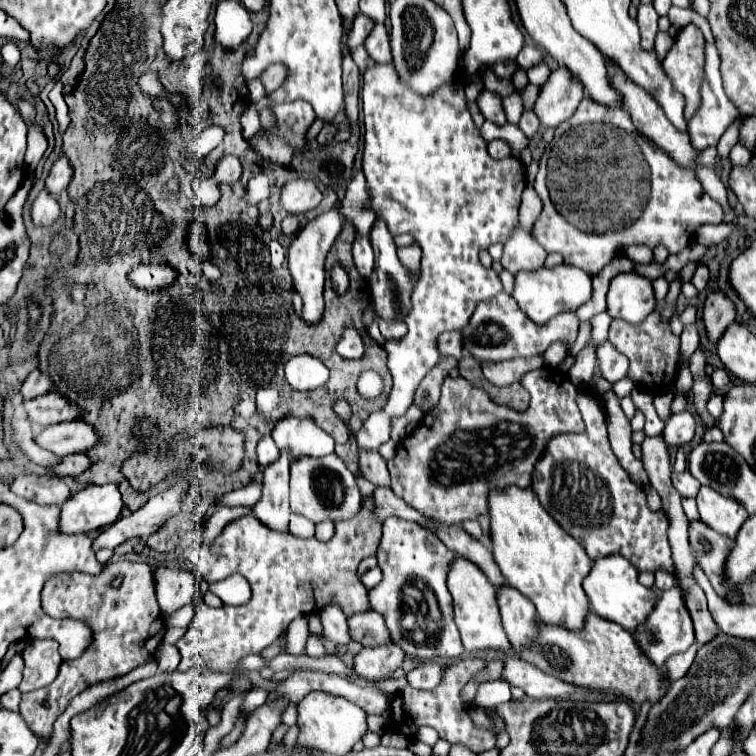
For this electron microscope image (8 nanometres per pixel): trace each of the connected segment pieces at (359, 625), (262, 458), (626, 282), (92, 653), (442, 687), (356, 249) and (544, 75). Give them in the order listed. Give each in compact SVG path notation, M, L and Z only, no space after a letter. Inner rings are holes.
M367 612L357 614L347 620L351 628L351 636L355 642L361 642L363 646L387 646L391 642L389 630L385 628L383 616L379 612Z
M263 436L257 444L257 460L259 460L259 466L265 468L269 462L273 462L275 458L279 456L279 448L275 446L273 438L271 436Z
M623 272L611 280L607 294L607 312L613 318L641 322L655 308L651 282L637 272Z
M113 560L107 562L97 576L83 572L55 574L41 590L41 606L53 618L79 618L91 622L93 630L93 644L89 650L75 660L65 660L53 684L21 696L19 714L23 716L25 724L35 736L49 740L53 722L59 714L63 714L73 696L99 682L125 676L131 670L155 660L155 652L165 636L165 622L155 600L153 572L145 562ZM117 574L123 574L125 578L119 590L109 586L109 580Z
M467 658L467 660L459 660L459 662L453 662L451 666L445 666L443 670L443 676L441 676L441 682L435 690L431 692L421 692L421 690L415 690L415 688L405 688L403 694L395 694L393 700L391 700L391 726L405 734L407 738L413 738L417 734L417 728L421 726L431 726L439 732L439 736L451 744L455 742L461 742L465 744L467 748L471 748L473 752L483 752L483 750L491 750L495 748L495 742L497 742L497 732L499 730L505 730L505 722L501 720L499 714L493 715L489 709L486 708L486 714L488 715L489 722L491 722L491 730L483 730L479 726L473 724L471 720L471 714L469 714L469 708L465 704L465 700L461 698L461 690L463 686L475 678L475 674L479 674L481 670L485 670L487 662L481 660L481 658Z
M357 234L355 242L353 242L353 256L355 256L359 274L363 278L369 278L369 274L373 272L373 250L371 250L369 240L365 240L361 234Z
M541 62L541 64L537 64L537 66L533 66L533 68L527 70L529 82L535 84L535 86L543 86L547 82L549 74L551 74L551 70L549 70L549 66L545 62Z

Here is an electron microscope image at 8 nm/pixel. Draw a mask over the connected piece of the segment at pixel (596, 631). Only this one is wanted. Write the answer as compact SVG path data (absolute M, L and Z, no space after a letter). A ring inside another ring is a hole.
M595 612L585 616L585 624L581 630L567 630L557 624L537 622L537 636L525 646L525 650L515 652L521 660L535 664L545 674L557 676L559 680L585 686L593 692L605 694L623 694L637 704L651 700L657 702L667 690L669 684L665 676L665 668L653 666L645 654L637 648L633 636Z

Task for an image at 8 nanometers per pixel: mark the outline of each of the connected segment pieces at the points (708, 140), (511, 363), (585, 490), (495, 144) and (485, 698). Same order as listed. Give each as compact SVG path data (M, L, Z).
M707 44L705 48L705 80L703 80L703 88L701 88L701 108L697 110L697 114L693 116L693 120L689 120L689 136L691 136L691 146L695 150L705 150L709 146L715 146L719 142L719 138L723 136L723 132L737 120L745 120L747 116L743 112L737 110L737 106L729 100L729 96L723 90L721 84L721 72L719 72L719 52L715 48L715 44Z
M543 354L531 356L531 358L511 358L495 364L483 364L485 378L495 386L509 386L521 378L521 374L541 368L543 366Z
M579 388L577 406L583 414L587 432L555 434L549 440L533 470L531 488L537 492L539 502L561 524L561 528L585 548L591 560L617 552L637 570L655 572L657 568L665 568L667 572L673 572L665 514L647 508L643 488L631 482L629 474L615 458L609 446L605 412L599 398Z
M493 140L493 142L489 142L489 154L493 156L493 158L505 158L505 156L509 156L511 154L511 148L507 146L507 142L503 142L503 140Z
M505 678L493 680L493 682L483 682L477 690L475 696L479 706L497 706L501 702L511 700L511 684Z

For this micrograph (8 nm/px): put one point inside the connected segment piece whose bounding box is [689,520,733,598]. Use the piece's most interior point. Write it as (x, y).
(710, 548)

